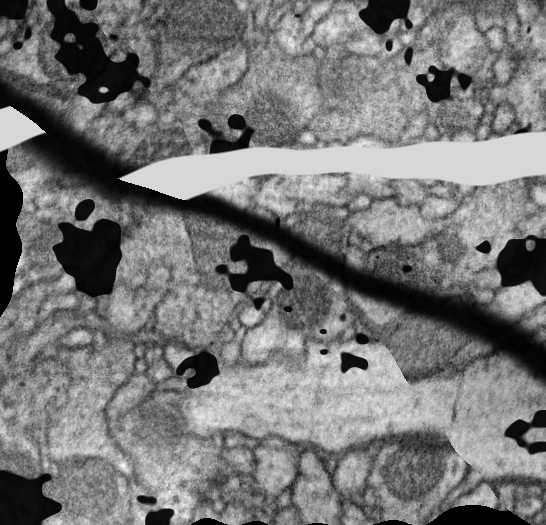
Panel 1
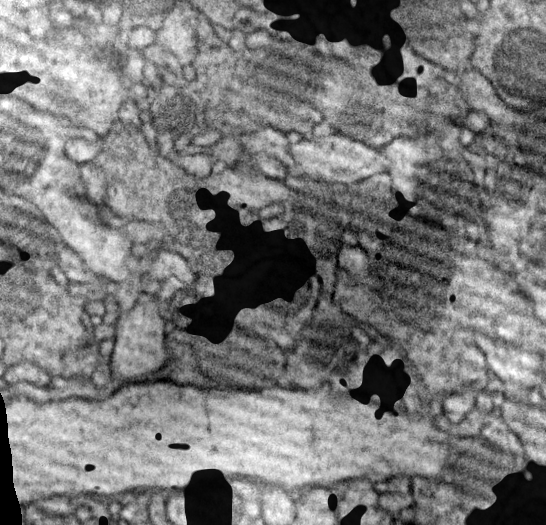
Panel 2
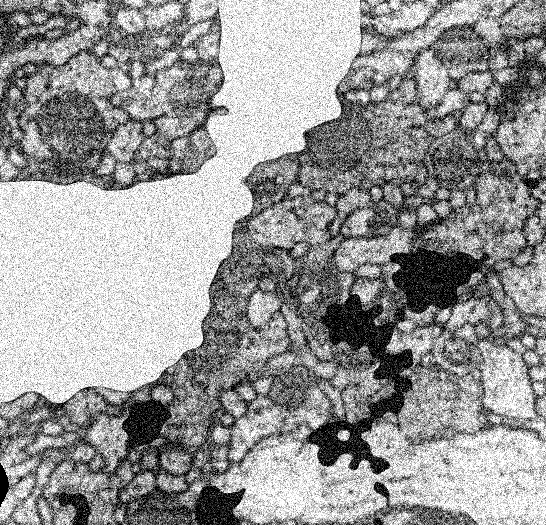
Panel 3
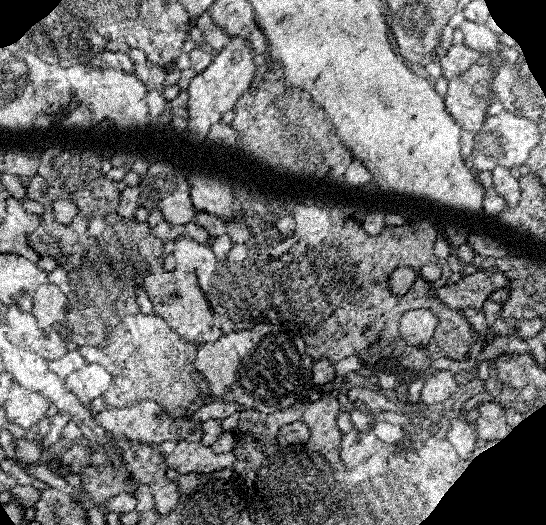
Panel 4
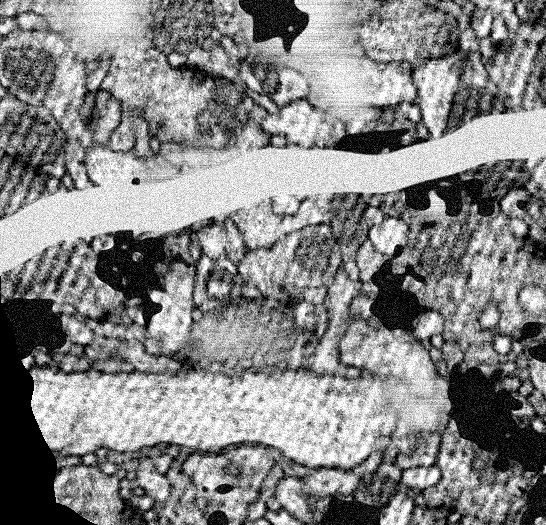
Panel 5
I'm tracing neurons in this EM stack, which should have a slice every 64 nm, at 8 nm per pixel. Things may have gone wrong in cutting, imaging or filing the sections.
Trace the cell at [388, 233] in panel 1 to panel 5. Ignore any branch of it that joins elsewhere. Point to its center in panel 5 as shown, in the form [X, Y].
[303, 123]

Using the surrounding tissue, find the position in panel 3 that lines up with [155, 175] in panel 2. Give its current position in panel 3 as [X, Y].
[472, 222]

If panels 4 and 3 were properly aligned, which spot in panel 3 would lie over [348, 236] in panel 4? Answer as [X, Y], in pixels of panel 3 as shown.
[225, 371]

